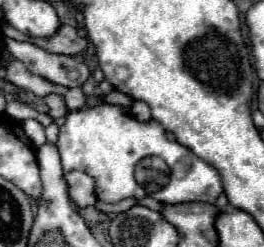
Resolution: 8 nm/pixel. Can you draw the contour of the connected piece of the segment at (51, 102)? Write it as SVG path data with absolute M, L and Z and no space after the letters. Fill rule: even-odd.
M47 95L47 97L43 97L43 101L47 103L51 117L65 117L67 115L67 105L61 95Z

